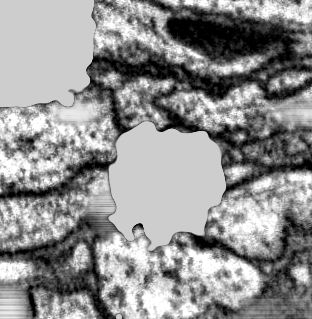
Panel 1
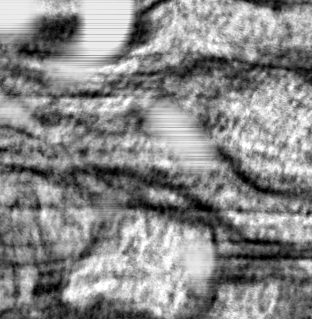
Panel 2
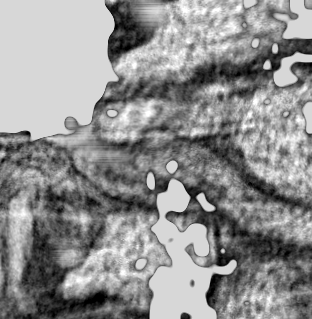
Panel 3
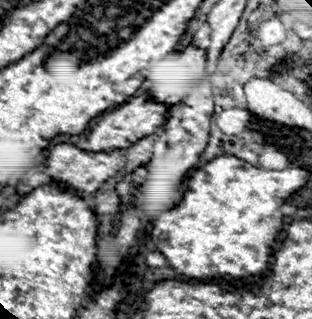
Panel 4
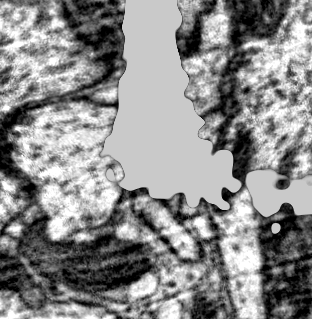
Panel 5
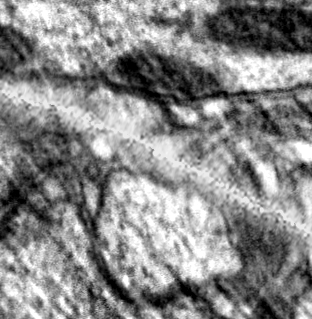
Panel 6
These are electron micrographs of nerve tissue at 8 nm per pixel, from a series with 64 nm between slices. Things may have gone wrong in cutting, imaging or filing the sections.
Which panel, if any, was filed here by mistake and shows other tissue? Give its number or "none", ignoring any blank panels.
none

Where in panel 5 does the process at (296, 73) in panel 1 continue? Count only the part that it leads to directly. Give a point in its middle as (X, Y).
(147, 207)

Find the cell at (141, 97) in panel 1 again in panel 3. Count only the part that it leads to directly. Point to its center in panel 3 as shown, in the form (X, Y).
(207, 116)

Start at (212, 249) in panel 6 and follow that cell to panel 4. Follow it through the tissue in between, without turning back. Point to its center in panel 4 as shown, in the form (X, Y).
(227, 223)

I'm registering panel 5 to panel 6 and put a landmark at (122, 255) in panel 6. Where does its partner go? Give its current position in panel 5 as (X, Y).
(50, 125)

